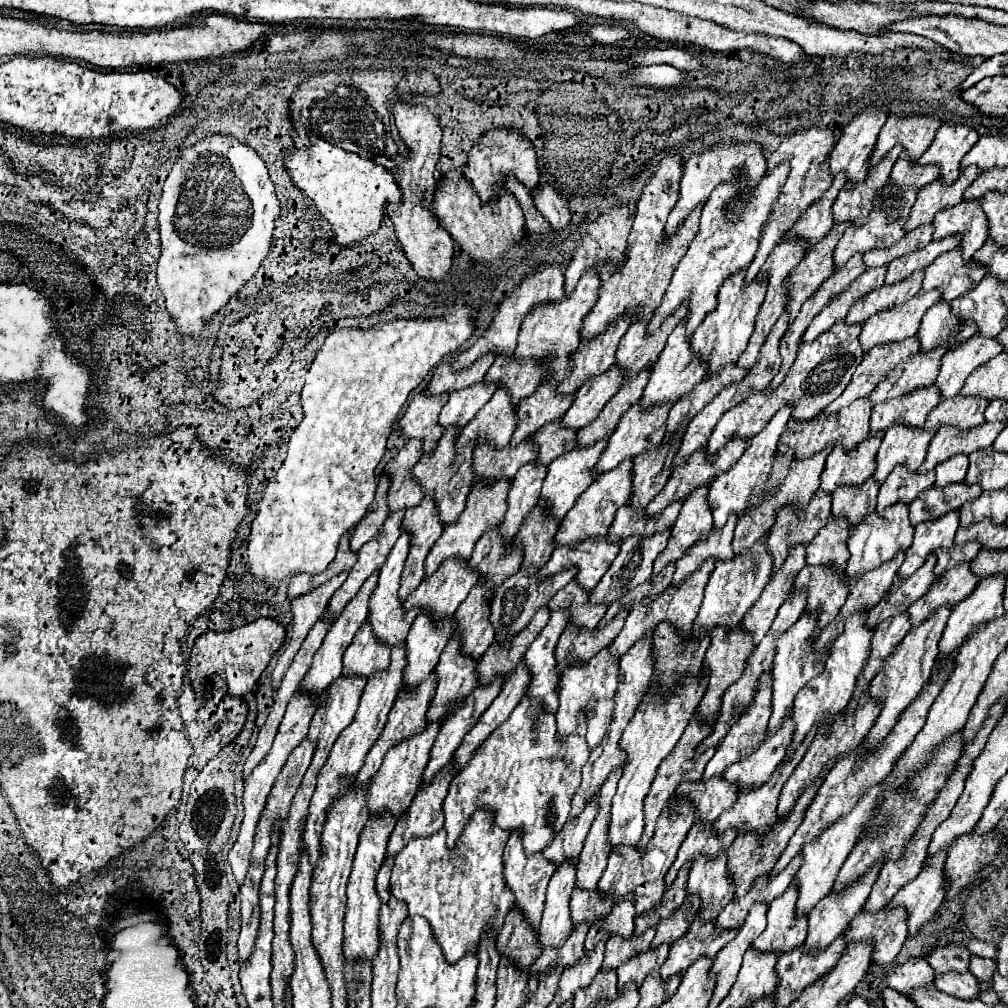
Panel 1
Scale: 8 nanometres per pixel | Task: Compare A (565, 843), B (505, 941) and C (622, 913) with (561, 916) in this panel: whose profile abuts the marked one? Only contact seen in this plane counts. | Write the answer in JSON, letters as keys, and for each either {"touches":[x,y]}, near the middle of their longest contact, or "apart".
{"A":{"touches":[567,860]},"B":{"touches":[539,939]},"C":"apart"}

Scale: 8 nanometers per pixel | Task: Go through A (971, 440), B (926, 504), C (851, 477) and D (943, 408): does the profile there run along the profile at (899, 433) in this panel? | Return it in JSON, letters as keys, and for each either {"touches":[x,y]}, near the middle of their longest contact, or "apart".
{"A":{"touches":[927,451]},"B":"apart","C":{"touches":[877,454]},"D":{"touches":[928,429]}}

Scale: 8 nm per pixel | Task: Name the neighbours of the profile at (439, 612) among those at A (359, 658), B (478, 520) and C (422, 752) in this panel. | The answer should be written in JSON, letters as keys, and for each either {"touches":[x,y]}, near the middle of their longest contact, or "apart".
{"A":"apart","B":{"touches":[446,559]},"C":"apart"}

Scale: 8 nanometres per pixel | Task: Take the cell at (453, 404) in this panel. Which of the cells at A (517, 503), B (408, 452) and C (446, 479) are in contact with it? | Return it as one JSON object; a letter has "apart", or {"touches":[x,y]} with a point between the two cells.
{"A":"apart","B":"apart","C":{"touches":[453,425]}}

